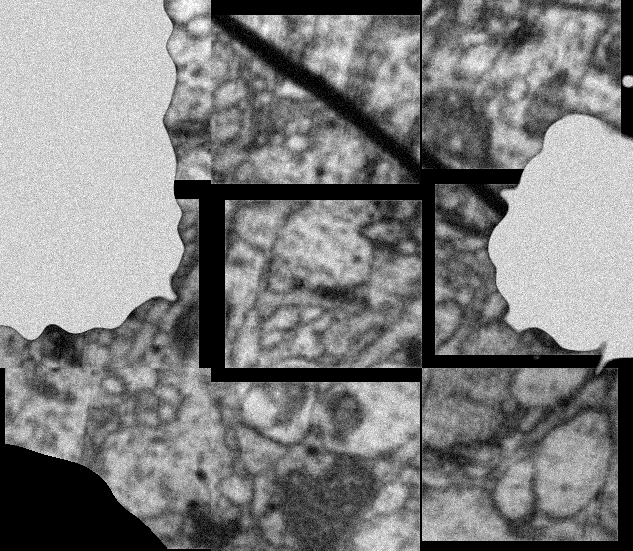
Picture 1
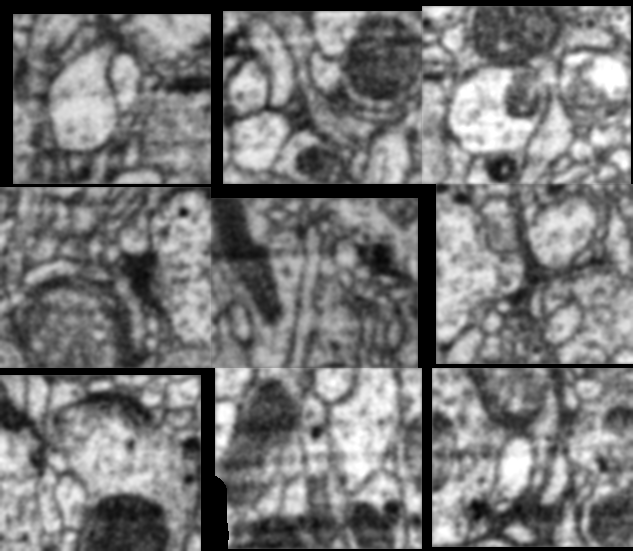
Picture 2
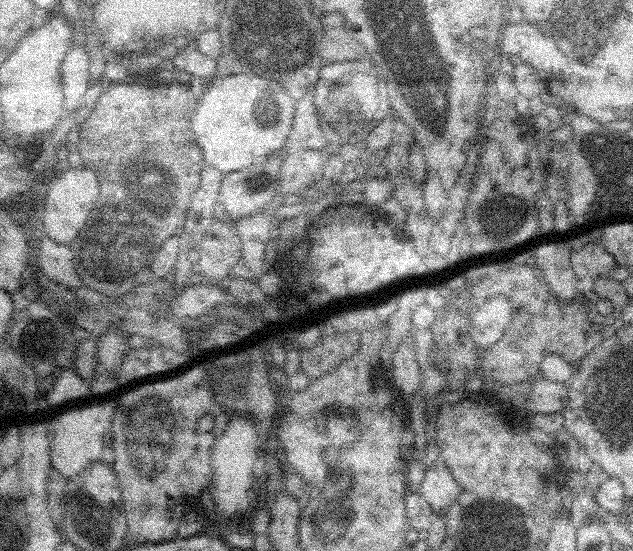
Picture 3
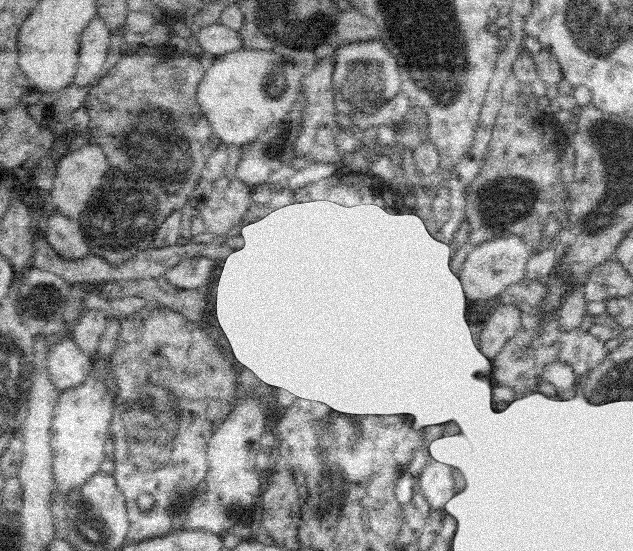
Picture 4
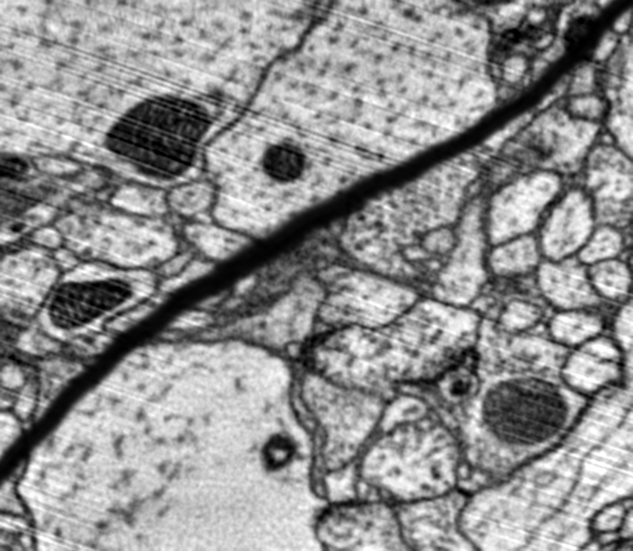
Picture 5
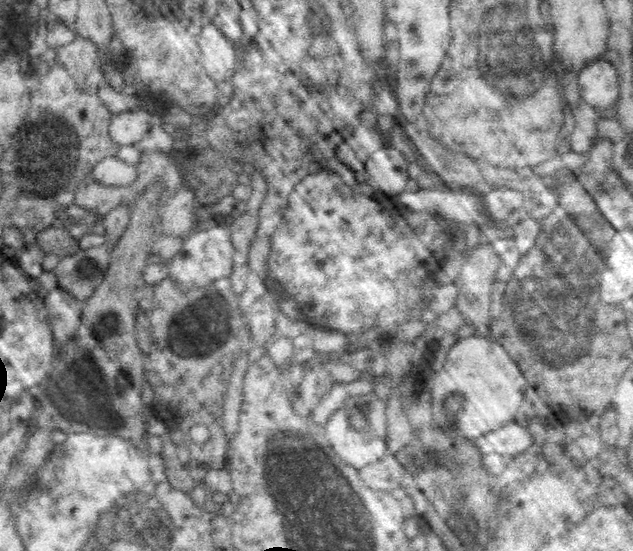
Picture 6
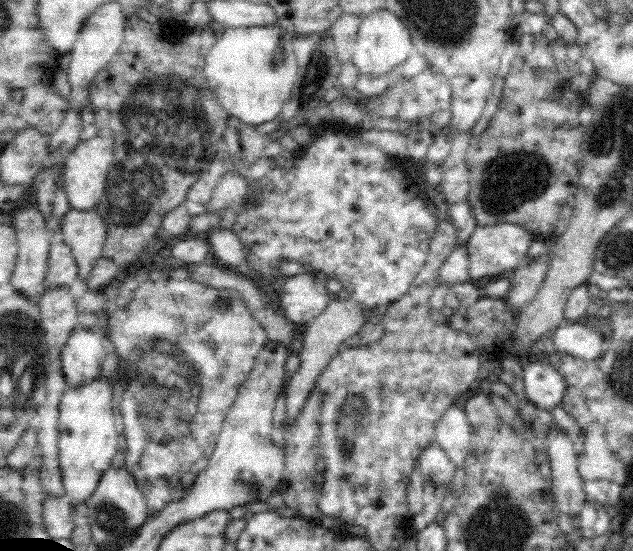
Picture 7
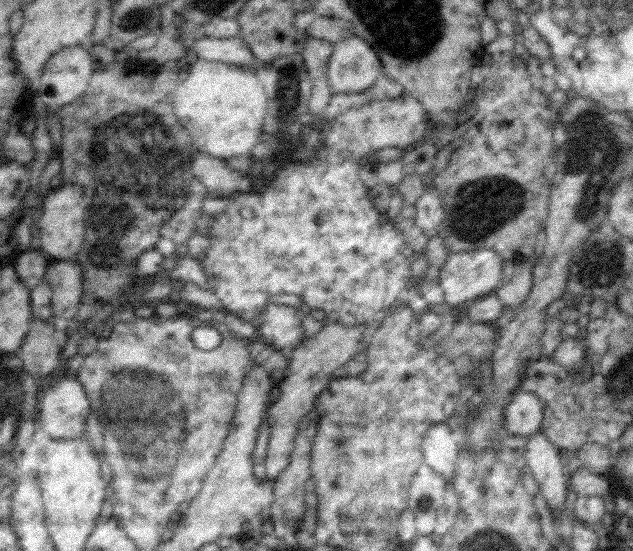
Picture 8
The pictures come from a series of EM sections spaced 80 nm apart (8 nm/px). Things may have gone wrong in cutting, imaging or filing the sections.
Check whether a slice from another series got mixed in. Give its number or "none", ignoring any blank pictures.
5

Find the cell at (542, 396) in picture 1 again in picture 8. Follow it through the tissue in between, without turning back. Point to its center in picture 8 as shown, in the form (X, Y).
(62, 226)

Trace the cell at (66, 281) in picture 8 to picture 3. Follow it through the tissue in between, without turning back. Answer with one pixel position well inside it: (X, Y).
(56, 259)

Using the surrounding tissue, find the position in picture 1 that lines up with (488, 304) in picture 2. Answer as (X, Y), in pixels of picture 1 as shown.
(283, 150)

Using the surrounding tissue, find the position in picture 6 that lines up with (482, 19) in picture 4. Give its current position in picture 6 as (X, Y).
(254, 505)

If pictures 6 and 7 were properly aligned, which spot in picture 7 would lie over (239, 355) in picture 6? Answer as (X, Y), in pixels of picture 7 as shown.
(483, 145)

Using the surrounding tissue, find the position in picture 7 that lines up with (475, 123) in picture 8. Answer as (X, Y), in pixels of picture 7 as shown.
(503, 99)

